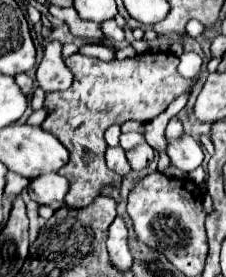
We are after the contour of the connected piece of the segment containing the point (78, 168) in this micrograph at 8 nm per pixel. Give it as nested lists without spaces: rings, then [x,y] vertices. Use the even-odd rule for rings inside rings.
[[[145,52],[127,60],[113,62],[101,62],[91,60],[91,56],[73,54],[65,58],[65,64],[75,76],[73,84],[63,92],[47,92],[47,118],[41,128],[51,132],[69,150],[69,162],[59,172],[69,180],[65,202],[83,208],[101,196],[107,186],[121,186],[123,180],[117,176],[117,172],[107,168],[105,152],[108,146],[103,140],[103,132],[111,124],[123,124],[127,120],[153,120],[181,92],[191,88],[193,80],[179,76],[179,58],[171,52]]]

